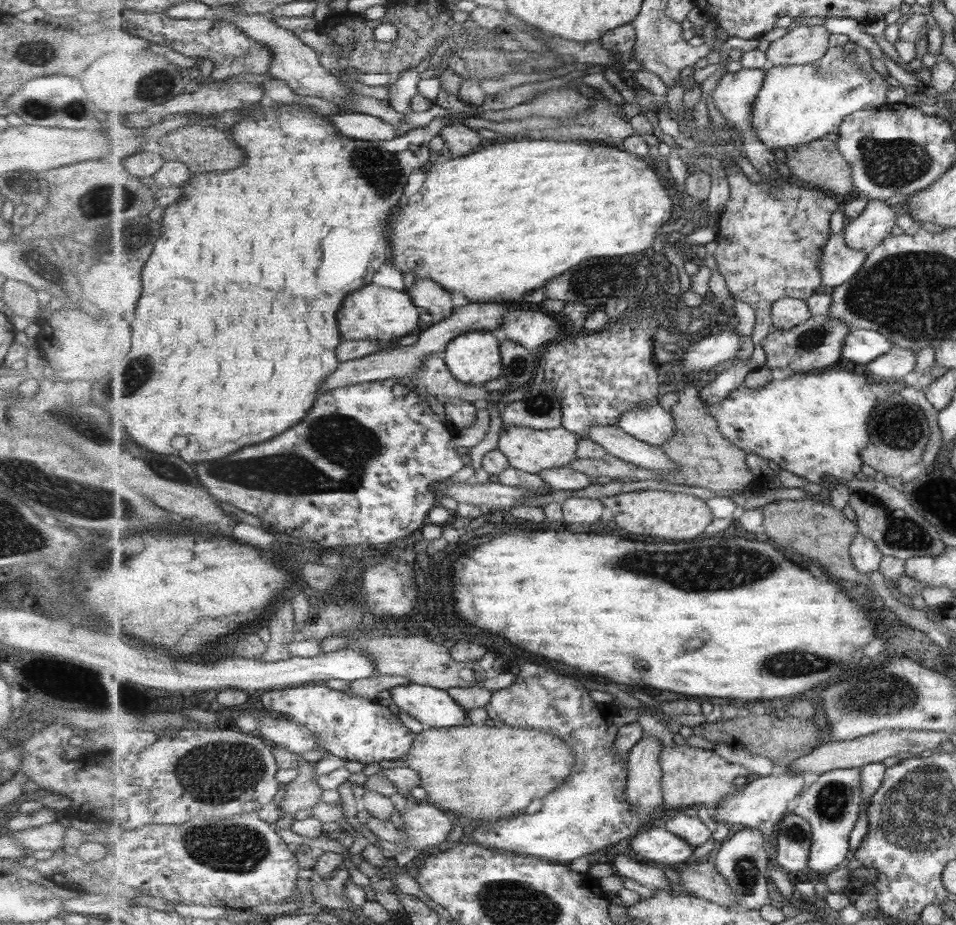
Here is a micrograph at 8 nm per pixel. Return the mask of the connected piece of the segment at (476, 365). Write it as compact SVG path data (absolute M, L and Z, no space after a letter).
M475 330L454 338L445 349L444 361L452 375L471 386L483 387L499 378L505 370L501 354L501 336L491 330Z

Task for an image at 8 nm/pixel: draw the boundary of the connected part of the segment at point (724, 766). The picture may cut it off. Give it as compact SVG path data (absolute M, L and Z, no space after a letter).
M688 745L664 747L660 754L661 766L664 768L664 805L666 808L683 809L705 805L708 809L718 807L720 802L733 791L738 792L740 787L733 786L733 780L738 776L752 779L753 775L740 764L733 764L725 760L714 748L706 750Z

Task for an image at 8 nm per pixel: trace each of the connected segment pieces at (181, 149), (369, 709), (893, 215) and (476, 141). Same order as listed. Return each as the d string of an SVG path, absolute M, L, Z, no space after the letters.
M185 125L162 136L157 142L167 161L184 162L194 174L231 170L241 166L245 160L245 152L230 137L229 131L215 128L214 125Z
M314 681L312 684L292 687L283 691L267 691L260 698L261 704L266 711L278 716L291 718L299 724L306 724L317 736L321 748L333 753L335 758L355 760L363 764L378 763L381 760L401 760L409 750L412 749L413 741L417 734L414 734L401 722L397 715L393 714L387 706L382 706L376 700L363 697L353 697L349 692L331 690L321 681Z
M871 199L867 209L863 211L861 216L846 222L843 228L846 245L850 246L853 250L872 251L893 232L895 224L897 224L897 216L900 213L899 206L887 206L884 201Z
M452 123L444 126L440 131L445 145L448 146L452 156L467 156L481 149L483 138L479 136L479 132L471 129L461 123Z

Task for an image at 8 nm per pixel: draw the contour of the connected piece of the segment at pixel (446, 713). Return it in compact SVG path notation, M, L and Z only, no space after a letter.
M407 684L391 688L390 700L426 728L470 724L467 711L446 690Z

